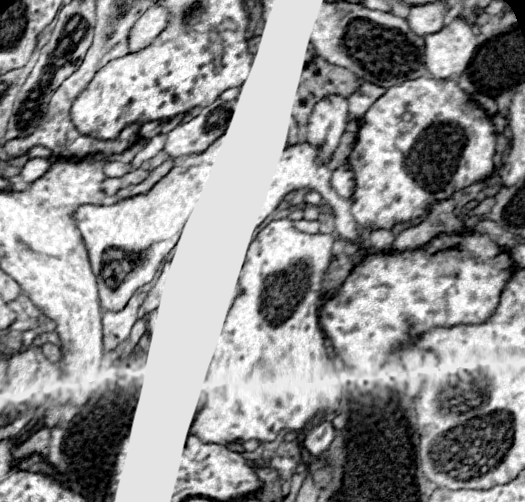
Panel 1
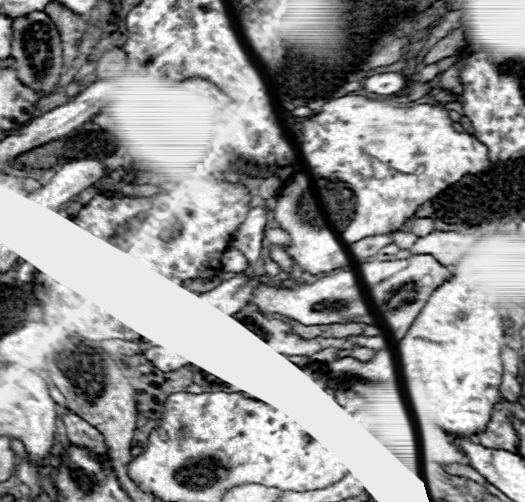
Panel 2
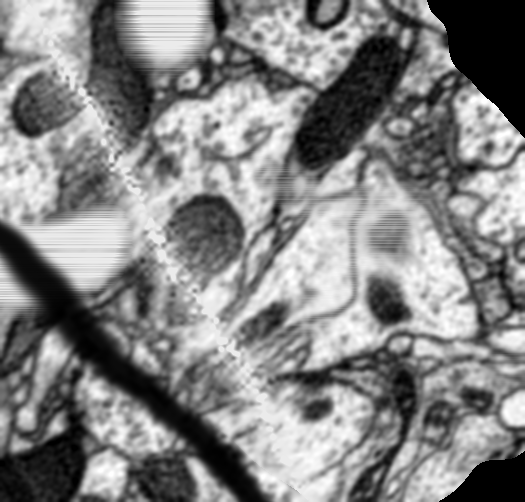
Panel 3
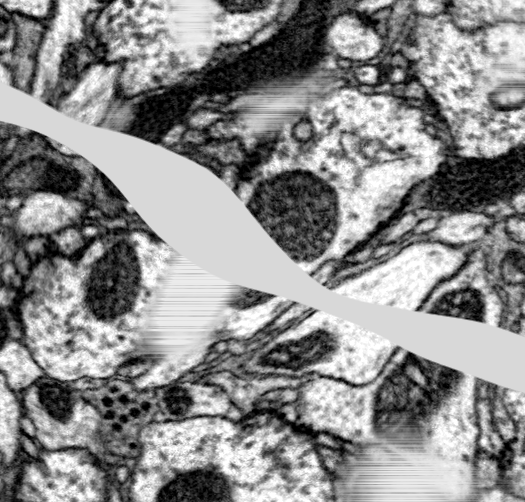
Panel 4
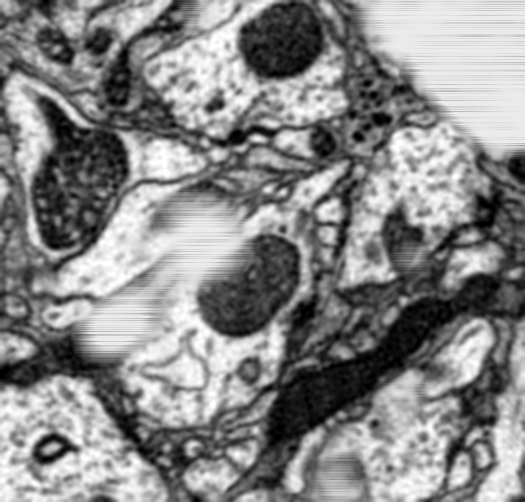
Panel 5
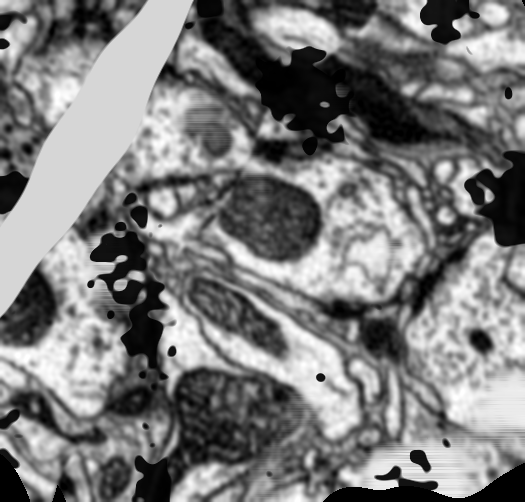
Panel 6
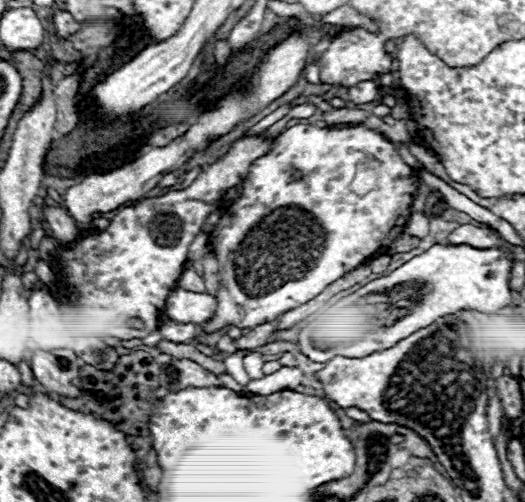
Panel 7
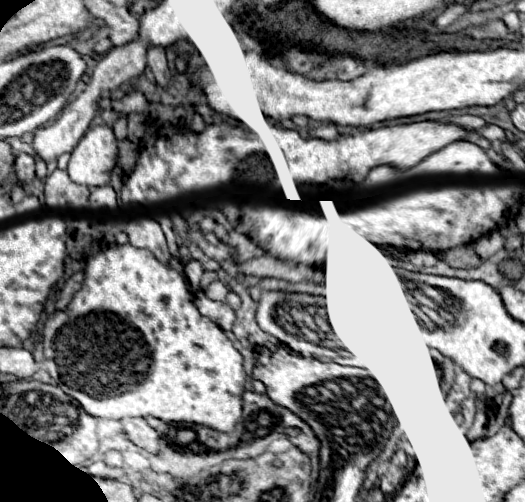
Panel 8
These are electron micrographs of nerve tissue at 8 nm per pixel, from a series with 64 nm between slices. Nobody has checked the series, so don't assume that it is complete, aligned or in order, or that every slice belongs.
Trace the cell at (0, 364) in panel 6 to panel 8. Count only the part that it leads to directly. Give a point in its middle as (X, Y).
(138, 431)

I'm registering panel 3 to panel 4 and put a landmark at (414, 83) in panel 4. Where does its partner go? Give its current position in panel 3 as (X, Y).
(238, 55)

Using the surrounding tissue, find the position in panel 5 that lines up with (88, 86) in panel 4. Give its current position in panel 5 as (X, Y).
(479, 358)

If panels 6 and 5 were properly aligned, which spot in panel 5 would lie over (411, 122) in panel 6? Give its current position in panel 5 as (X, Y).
(309, 412)

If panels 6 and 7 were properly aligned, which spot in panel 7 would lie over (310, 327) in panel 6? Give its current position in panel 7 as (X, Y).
(394, 266)

